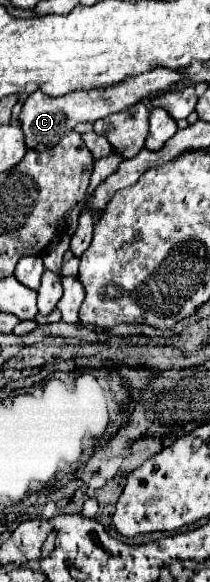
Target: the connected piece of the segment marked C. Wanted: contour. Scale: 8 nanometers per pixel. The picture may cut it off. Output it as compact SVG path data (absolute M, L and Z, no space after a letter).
M157 67L151 69L143 75L137 75L135 79L125 79L125 83L115 85L107 91L75 91L71 95L63 95L63 97L55 97L51 99L49 95L45 95L41 89L31 93L21 109L21 117L19 123L23 127L25 133L25 143L29 149L35 151L45 151L55 147L69 131L75 129L75 125L79 123L93 123L97 119L103 119L111 113L119 113L135 103L145 101L149 95L161 95L165 91L169 91L175 83L183 81L187 77L185 71L173 71L173 69L165 69L165 67Z

